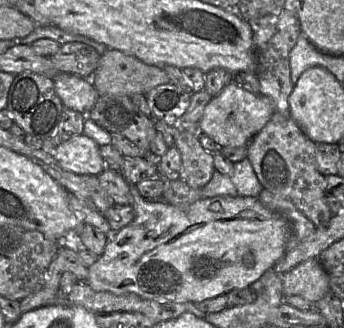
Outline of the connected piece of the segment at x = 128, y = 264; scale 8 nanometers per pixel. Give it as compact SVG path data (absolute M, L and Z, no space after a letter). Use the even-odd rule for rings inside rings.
M130 184L132 195L131 206L134 209L134 219L130 224L123 227L117 232L109 236L105 250L98 259L88 267L88 277L85 282L96 291L107 291L114 294L133 293L143 299L154 300L157 302L201 302L206 299L211 299L222 294L227 294L233 289L242 289L250 287L256 282L266 271L273 268L284 255L287 250L287 243L291 236L291 227L288 221L280 214L271 211L265 207L258 198L250 196L216 196L216 197L203 197L196 201L188 208L179 208L166 203L165 201L147 200L143 198L135 185ZM245 257L252 258L252 263L246 265L244 262Z

